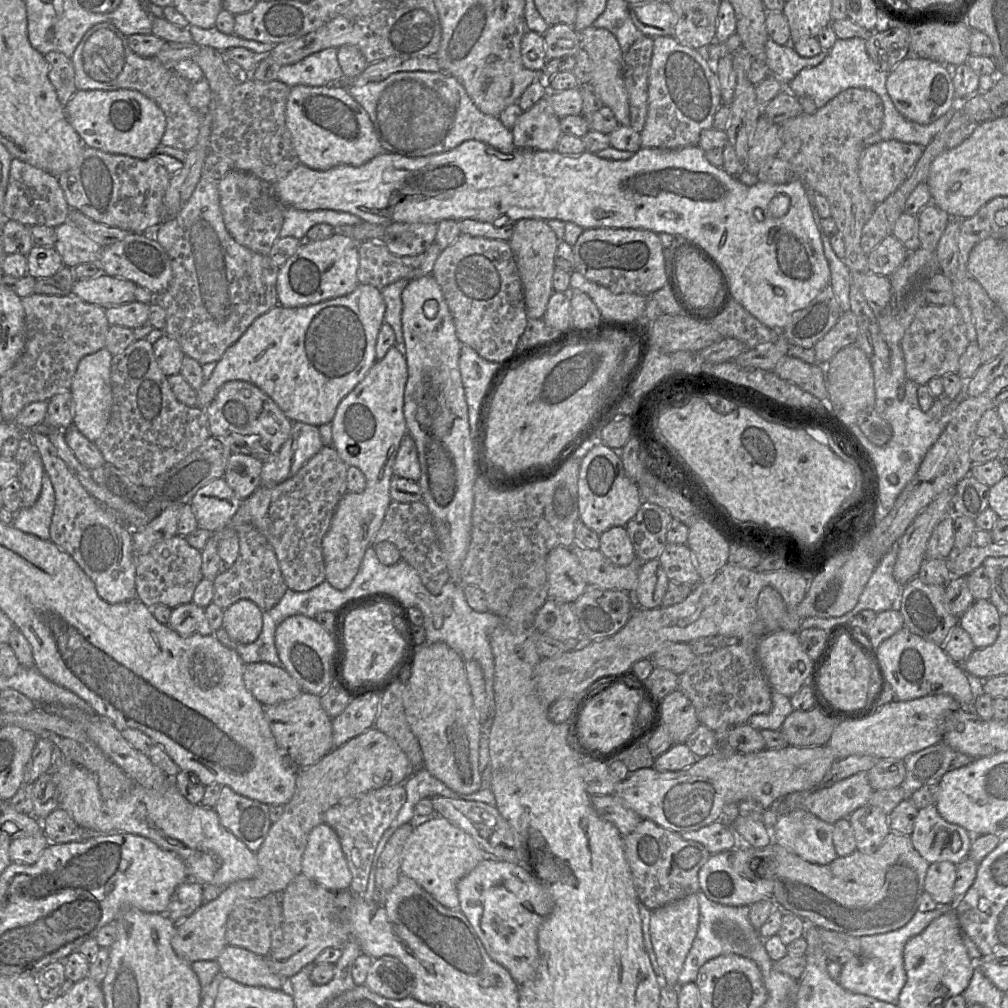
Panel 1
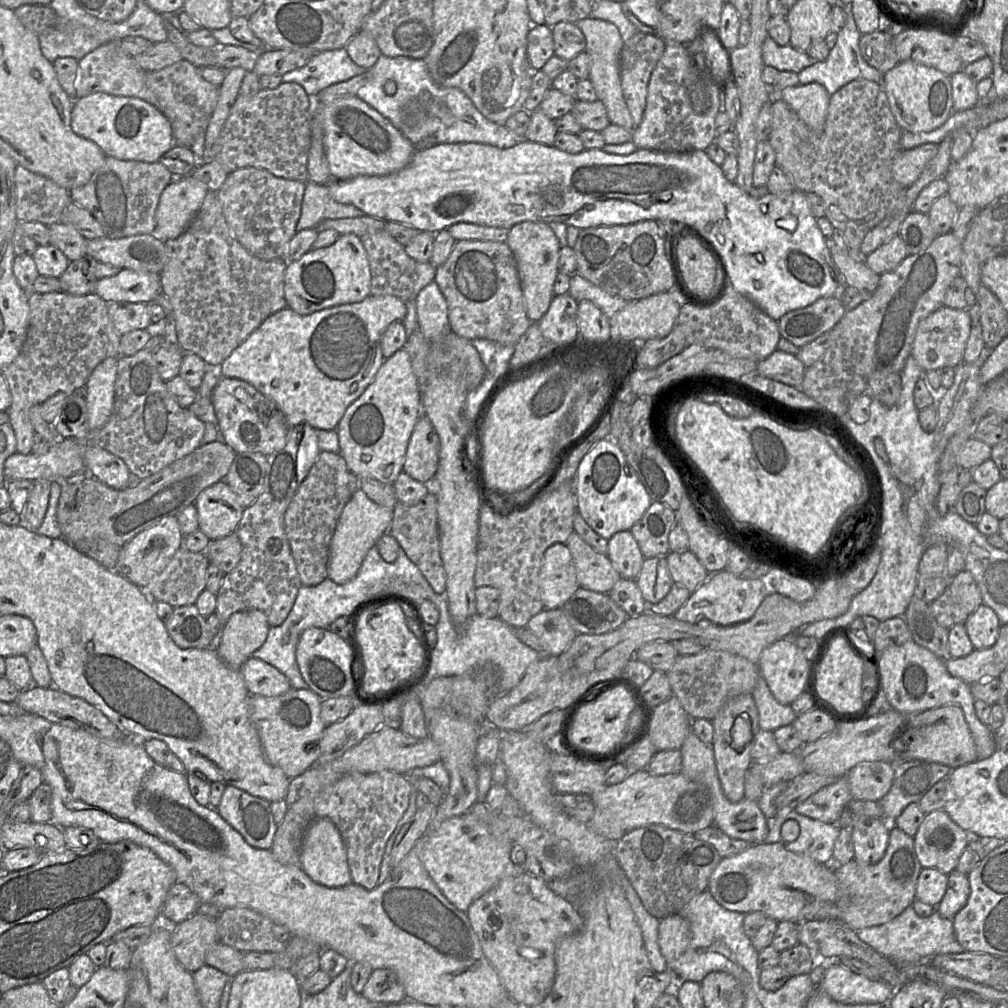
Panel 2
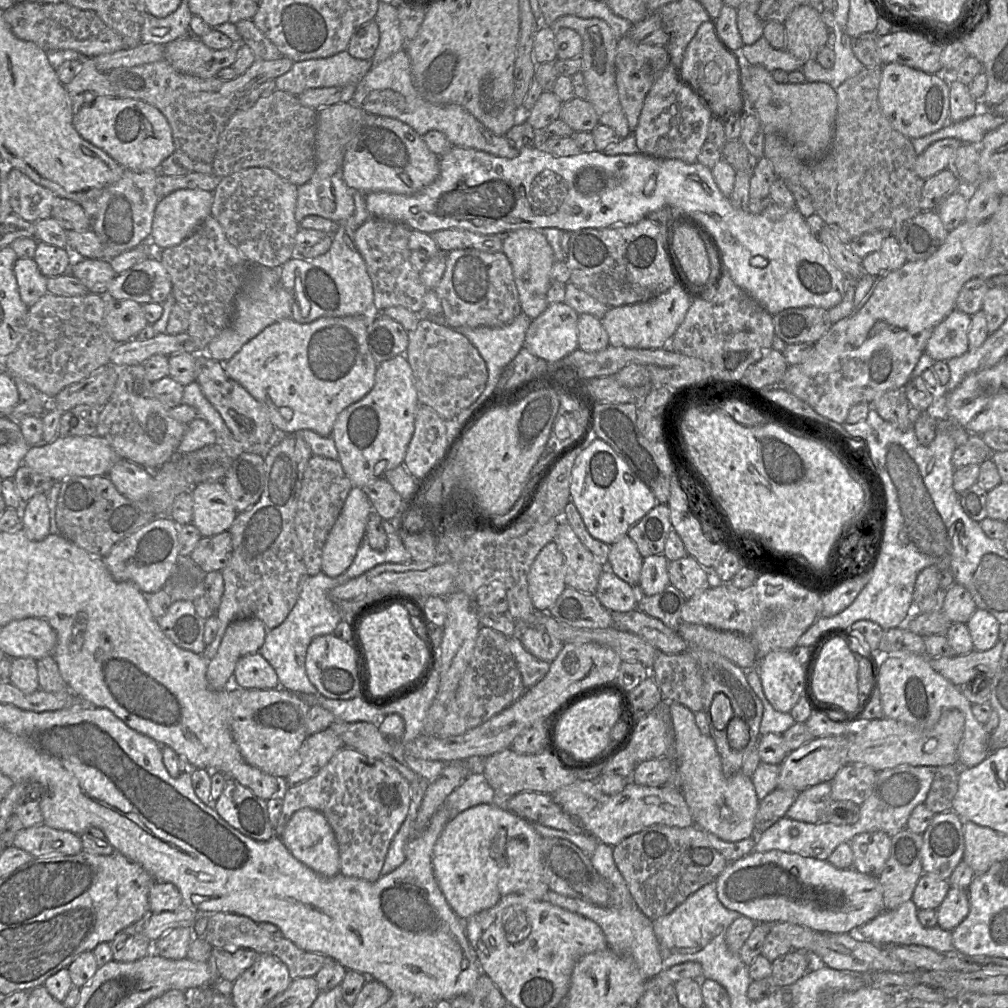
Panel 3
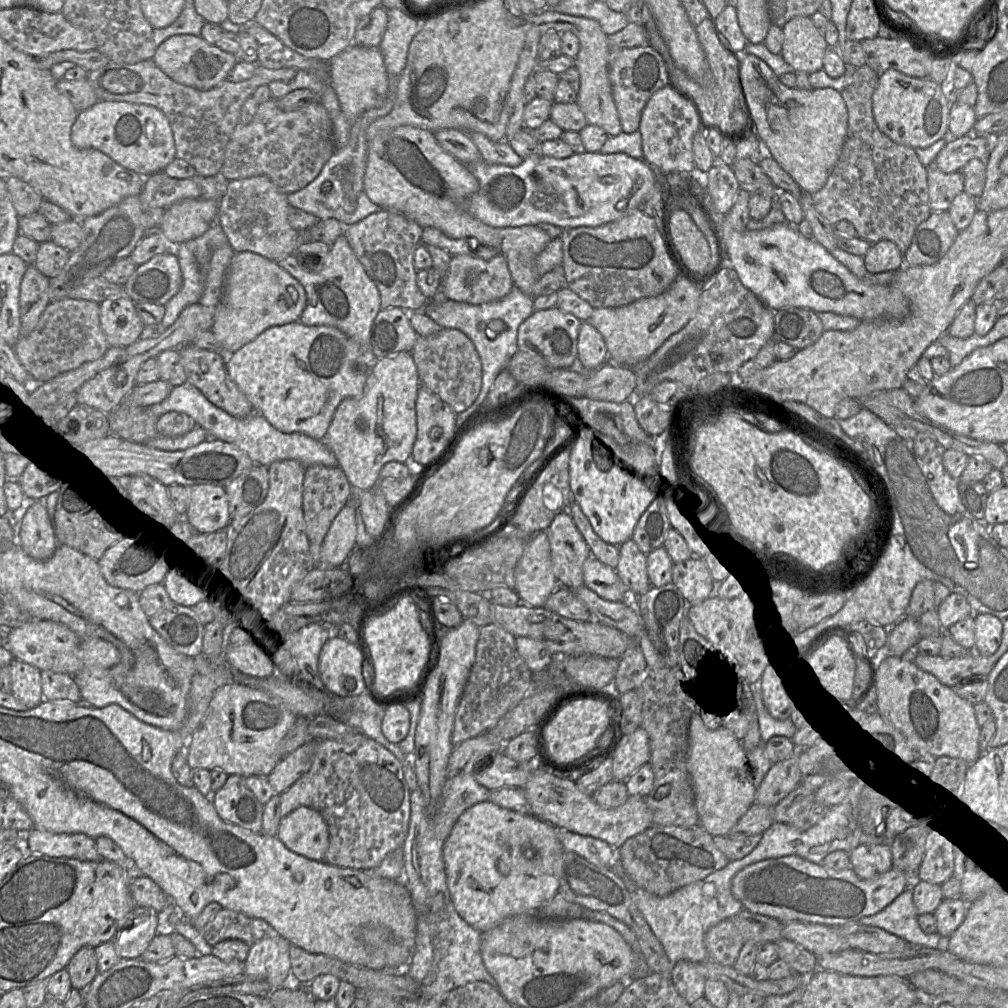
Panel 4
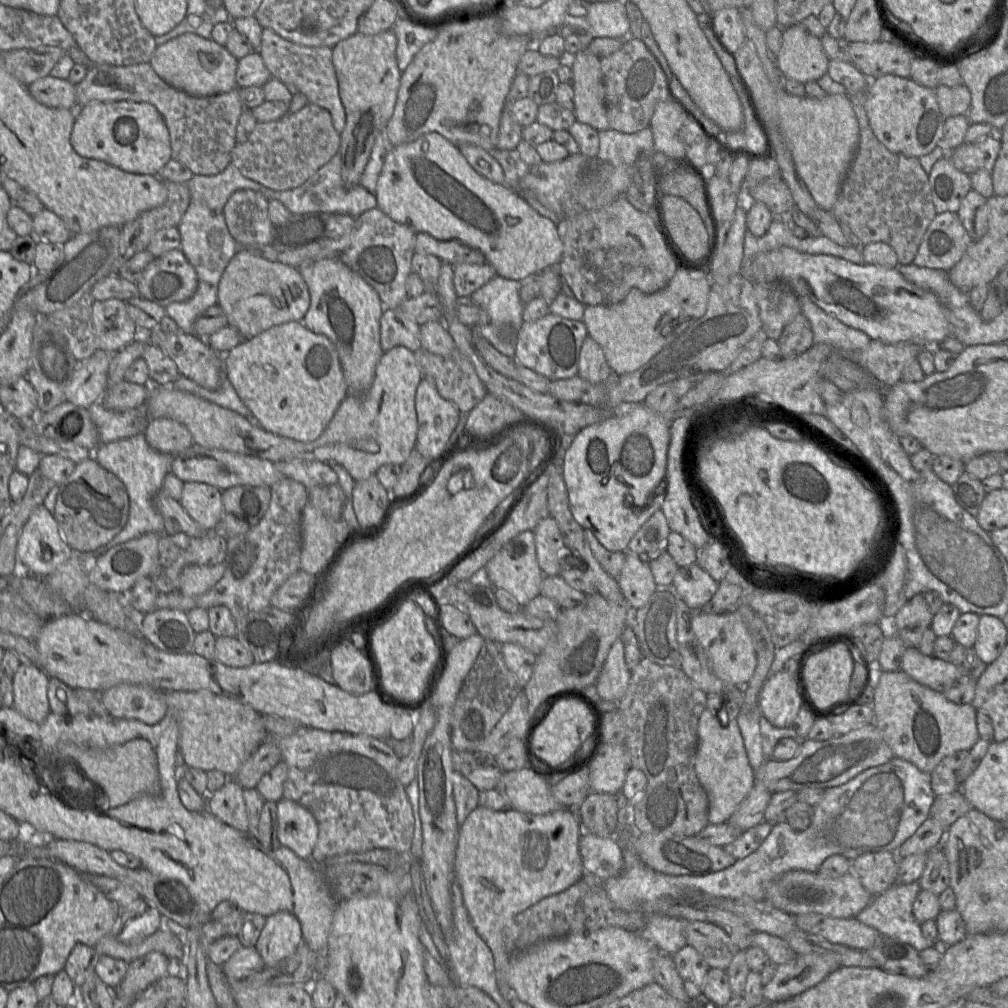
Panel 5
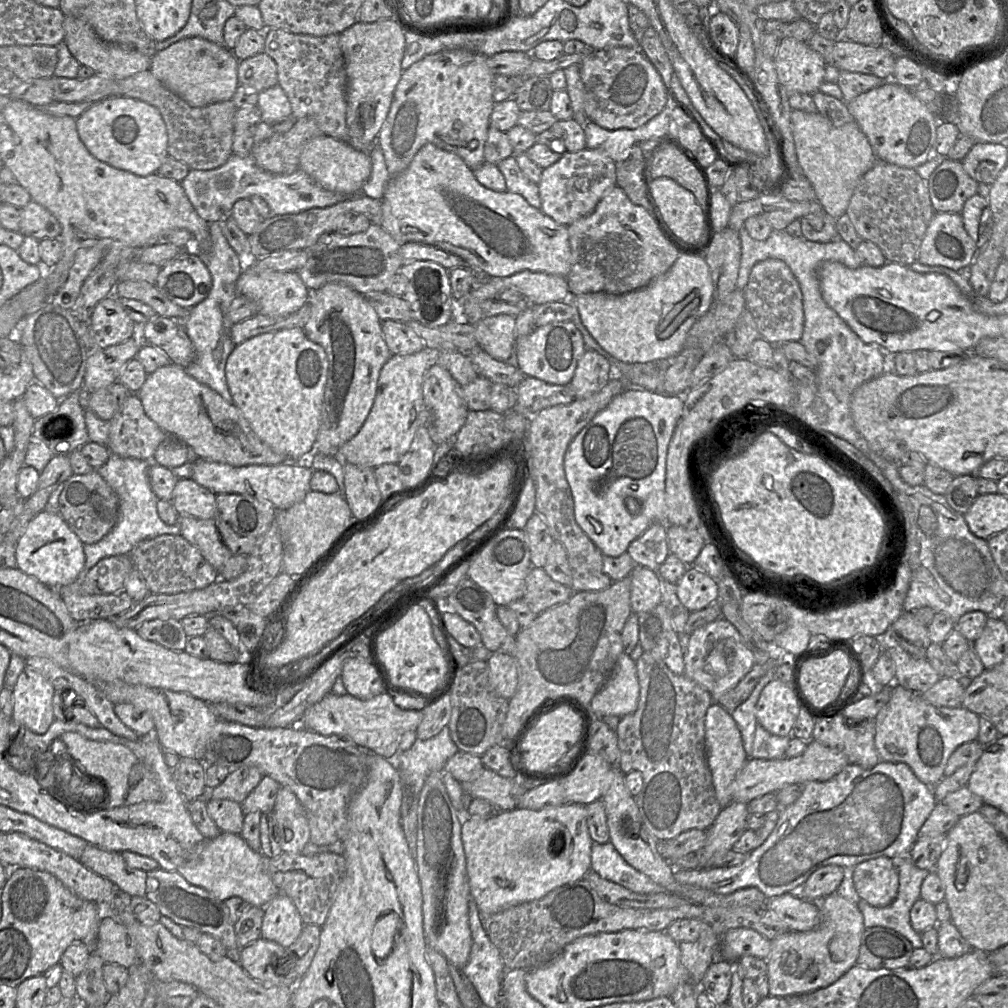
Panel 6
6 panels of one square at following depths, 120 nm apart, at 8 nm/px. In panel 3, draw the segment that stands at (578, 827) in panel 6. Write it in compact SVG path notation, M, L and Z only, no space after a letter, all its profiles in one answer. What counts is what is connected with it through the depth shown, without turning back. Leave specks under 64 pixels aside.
M493 803L473 806L449 820L434 845L432 868L457 916L466 921L512 893L546 900L550 889L540 860L541 838L527 819Z

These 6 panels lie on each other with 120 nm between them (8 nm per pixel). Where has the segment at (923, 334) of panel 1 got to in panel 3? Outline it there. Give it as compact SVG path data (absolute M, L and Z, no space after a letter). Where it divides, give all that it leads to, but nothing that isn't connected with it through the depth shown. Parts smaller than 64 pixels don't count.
M954 309L933 330L925 353L933 361L948 361L968 352L971 316Z

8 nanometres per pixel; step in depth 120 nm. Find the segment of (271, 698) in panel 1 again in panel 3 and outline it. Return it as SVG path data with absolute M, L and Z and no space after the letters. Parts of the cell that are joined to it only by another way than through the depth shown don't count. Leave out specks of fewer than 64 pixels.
M259 653L241 657L234 670L235 685L245 689L276 689L279 678L269 662Z

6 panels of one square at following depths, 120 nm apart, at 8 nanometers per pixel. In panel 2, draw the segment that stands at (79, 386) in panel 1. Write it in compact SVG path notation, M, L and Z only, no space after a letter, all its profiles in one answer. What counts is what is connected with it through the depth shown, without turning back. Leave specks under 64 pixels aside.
M109 357L92 371L84 386L90 430L102 427L112 414L118 358Z

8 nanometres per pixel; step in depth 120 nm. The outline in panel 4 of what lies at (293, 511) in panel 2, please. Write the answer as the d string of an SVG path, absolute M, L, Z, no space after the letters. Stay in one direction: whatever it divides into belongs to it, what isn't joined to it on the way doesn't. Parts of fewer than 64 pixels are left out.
M306 467L303 483L303 514L310 545L322 545L332 521L352 496L352 486L340 467Z

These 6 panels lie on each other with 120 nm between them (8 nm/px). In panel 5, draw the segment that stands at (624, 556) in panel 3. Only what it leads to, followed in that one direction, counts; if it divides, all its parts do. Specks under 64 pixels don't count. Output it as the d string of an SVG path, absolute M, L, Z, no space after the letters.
M626 551L626 560L617 582L628 604L635 609L647 603L657 586L649 563L630 551Z

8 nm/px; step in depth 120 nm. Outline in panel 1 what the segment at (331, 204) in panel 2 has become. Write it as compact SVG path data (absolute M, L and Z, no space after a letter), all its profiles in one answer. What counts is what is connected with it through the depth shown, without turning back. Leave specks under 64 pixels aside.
M287 208L279 236L280 238L293 237L304 241L307 240L308 231L318 224L329 224L335 229L340 229L362 222L358 216L346 212L334 210L304 211Z

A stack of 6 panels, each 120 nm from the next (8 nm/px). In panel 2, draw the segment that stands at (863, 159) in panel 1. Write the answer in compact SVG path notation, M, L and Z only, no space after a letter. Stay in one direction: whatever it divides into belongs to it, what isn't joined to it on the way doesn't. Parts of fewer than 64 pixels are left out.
M927 143L909 150L901 150L892 164L893 178L908 188L920 176L926 164L937 154L938 144Z

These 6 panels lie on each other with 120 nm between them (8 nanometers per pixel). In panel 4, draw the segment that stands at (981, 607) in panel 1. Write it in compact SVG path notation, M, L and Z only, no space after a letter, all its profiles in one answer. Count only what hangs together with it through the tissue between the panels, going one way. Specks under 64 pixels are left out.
M979 614L975 616L975 648L974 651L982 656L991 656L999 648L1002 641L1003 620L992 614Z

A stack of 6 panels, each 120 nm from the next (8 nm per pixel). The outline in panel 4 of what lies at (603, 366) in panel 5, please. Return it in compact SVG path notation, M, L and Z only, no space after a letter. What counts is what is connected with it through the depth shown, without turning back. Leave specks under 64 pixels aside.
M589 322L581 323L578 335L577 366L594 371L608 361L608 349L601 333Z

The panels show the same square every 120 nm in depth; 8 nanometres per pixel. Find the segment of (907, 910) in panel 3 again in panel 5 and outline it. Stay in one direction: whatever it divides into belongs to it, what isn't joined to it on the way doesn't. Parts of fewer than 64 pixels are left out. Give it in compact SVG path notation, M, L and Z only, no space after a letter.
M918 881L909 884L894 884L885 892L874 896L868 906L856 916L856 919L876 929L880 935L897 938L920 952L933 945L923 937L920 924L912 912L914 900L920 890Z

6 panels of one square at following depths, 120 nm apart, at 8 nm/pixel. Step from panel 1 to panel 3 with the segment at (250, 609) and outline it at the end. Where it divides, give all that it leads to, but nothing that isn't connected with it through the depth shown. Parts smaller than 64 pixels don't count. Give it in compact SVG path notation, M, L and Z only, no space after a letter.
M243 618L231 622L225 630L216 655L208 661L206 679L211 689L229 687L237 661L256 653L264 644L268 629L257 618Z

